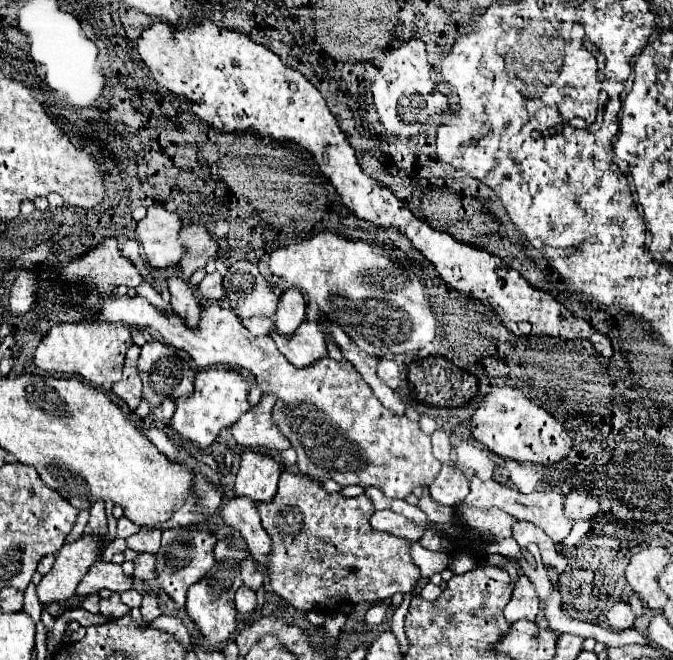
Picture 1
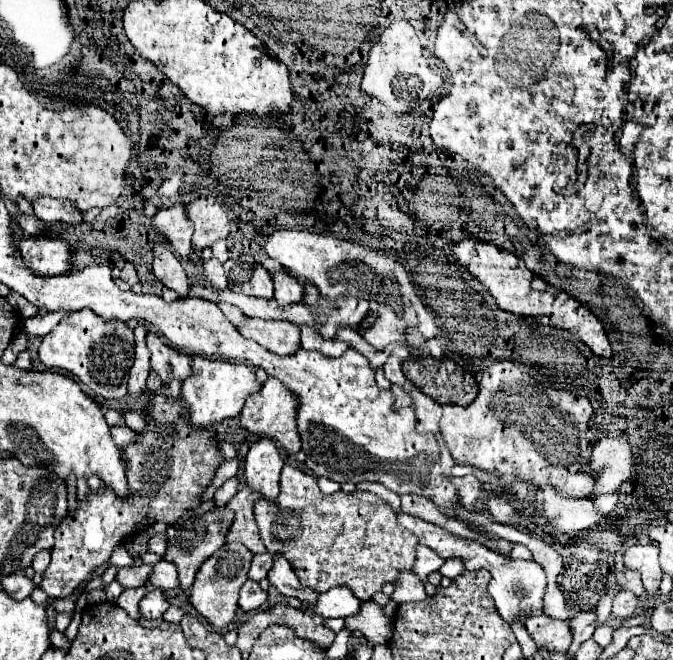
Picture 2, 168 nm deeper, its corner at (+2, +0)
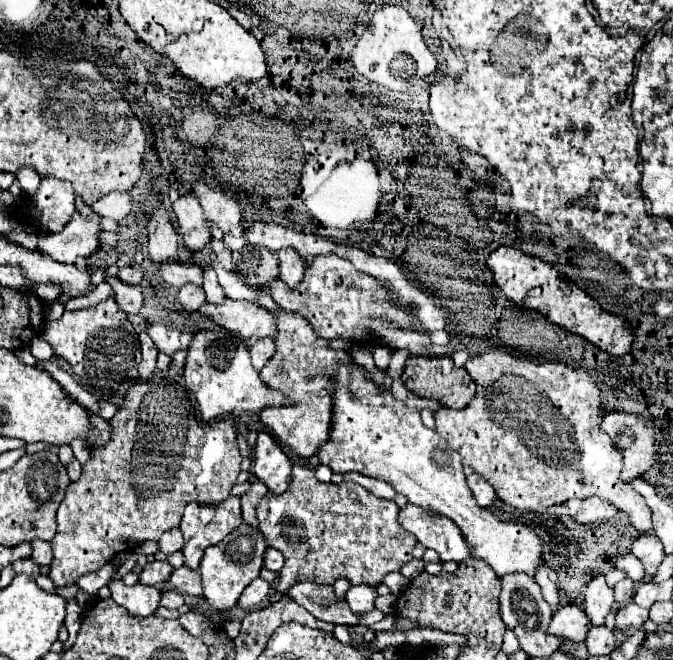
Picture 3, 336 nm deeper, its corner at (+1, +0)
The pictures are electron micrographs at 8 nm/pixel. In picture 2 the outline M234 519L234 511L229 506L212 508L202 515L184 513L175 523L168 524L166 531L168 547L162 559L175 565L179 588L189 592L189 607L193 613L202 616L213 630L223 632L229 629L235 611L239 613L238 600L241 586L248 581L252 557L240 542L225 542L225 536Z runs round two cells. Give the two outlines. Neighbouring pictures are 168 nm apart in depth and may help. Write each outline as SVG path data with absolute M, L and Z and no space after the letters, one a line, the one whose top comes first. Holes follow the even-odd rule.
M229 506L212 508L202 515L188 515L184 513L175 523L168 524L166 531L168 547L162 559L175 565L178 573L179 588L181 591L189 592L194 583L197 570L202 563L207 561L214 552L224 545L225 536L234 519L234 511Z
M240 542L224 543L217 552L207 558L202 563L201 568L197 570L194 583L189 591L189 607L193 605L193 613L202 616L210 623L213 630L223 632L229 629L235 611L239 613L238 600L241 586L248 581L248 572L250 569L252 557L245 545Z

